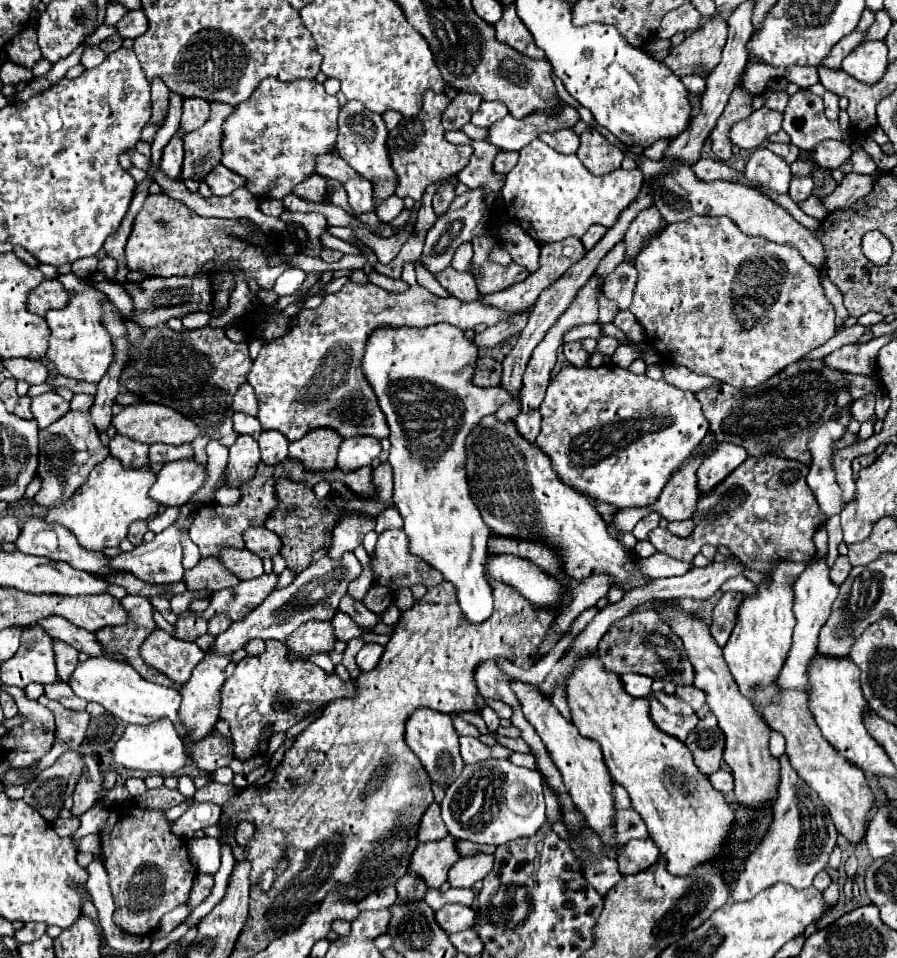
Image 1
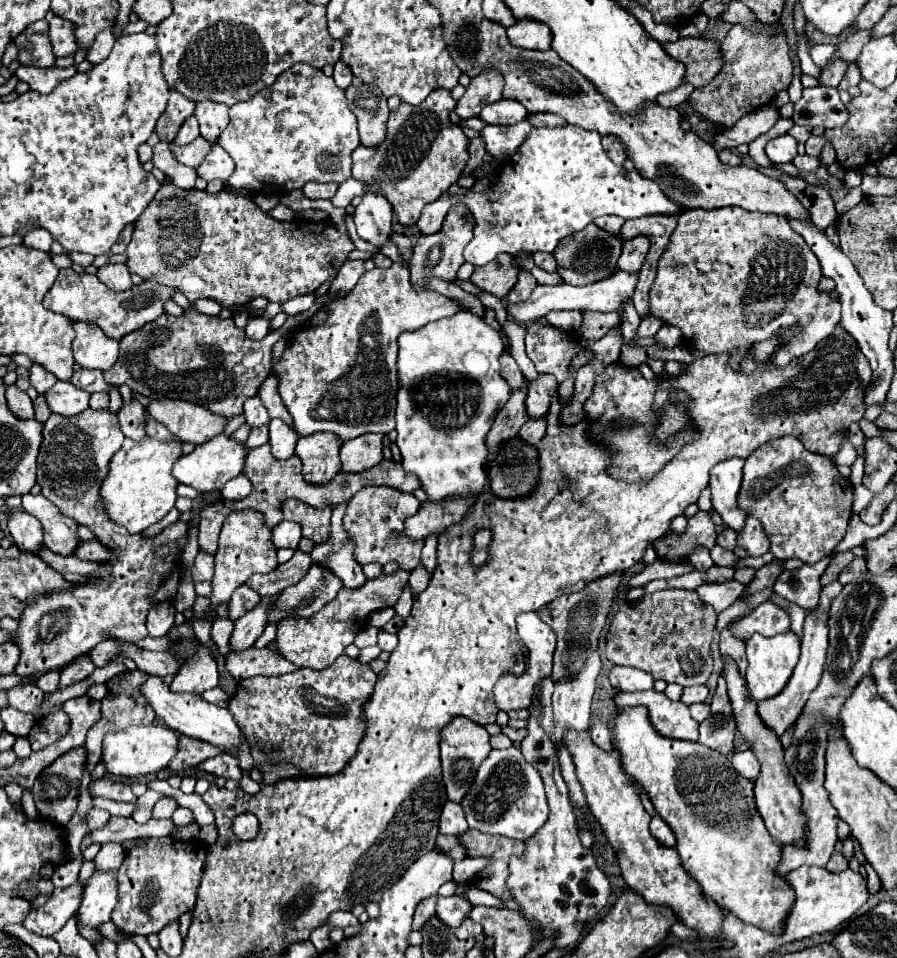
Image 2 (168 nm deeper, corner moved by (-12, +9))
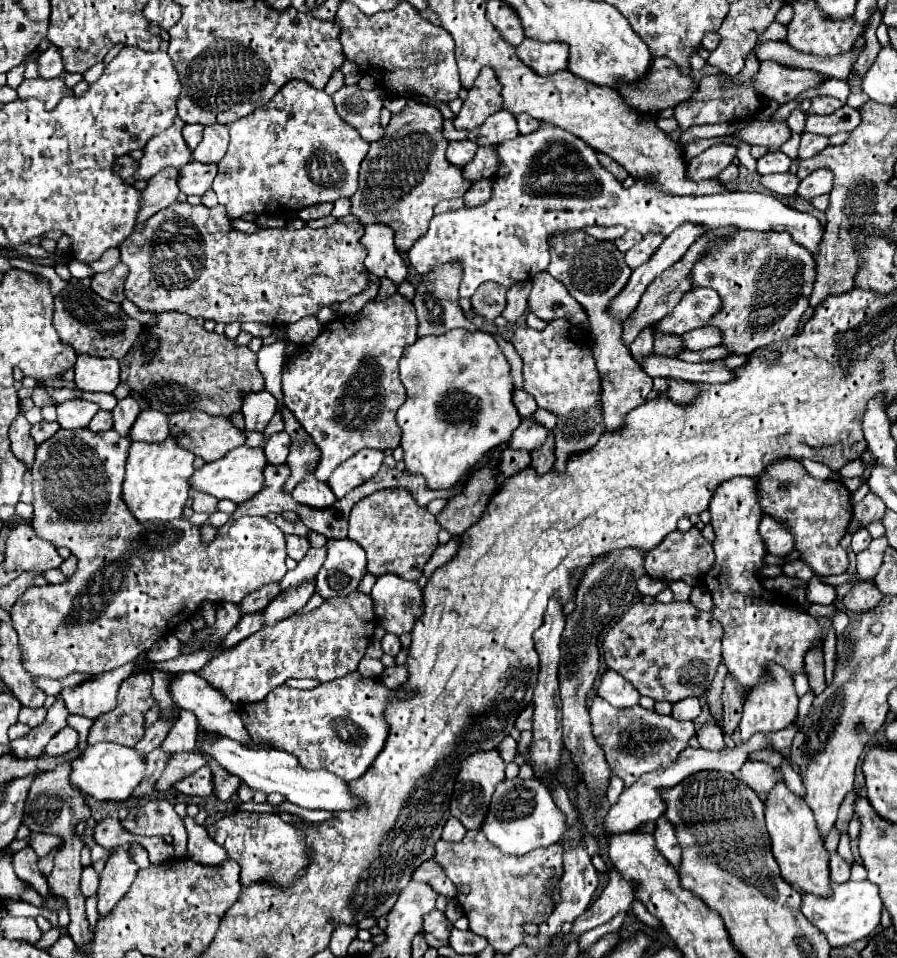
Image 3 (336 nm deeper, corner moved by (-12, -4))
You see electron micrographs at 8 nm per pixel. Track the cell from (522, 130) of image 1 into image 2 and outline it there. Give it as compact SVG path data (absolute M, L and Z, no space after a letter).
M525 118L523 122L517 122L513 126L485 126L481 130L481 138L485 140L487 152L493 158L507 160L527 140L531 130L533 126L529 124L529 118Z

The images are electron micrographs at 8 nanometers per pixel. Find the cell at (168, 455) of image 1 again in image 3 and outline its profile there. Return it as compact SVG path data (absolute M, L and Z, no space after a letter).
M145 409L135 419L129 437L131 441L145 441L145 443L161 443L169 437L169 417L163 411Z

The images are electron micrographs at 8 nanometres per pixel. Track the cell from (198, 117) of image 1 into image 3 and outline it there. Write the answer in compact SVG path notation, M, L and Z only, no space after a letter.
M205 127L203 141L193 151L193 159L199 163L219 163L225 157L229 145L229 129L227 127Z

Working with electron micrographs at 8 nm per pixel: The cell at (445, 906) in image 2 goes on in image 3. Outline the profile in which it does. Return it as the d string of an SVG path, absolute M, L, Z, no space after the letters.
M437 909L423 917L423 931L425 931L425 933L431 933L431 935L437 937L437 939L447 939L447 937L449 937L447 925L449 925L449 921L447 921L445 913L441 913L441 911L437 911Z

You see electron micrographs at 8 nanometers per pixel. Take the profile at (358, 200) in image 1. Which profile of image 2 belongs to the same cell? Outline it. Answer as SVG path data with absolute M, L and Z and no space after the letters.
M367 192L361 198L361 204L355 208L353 222L357 226L357 234L363 240L369 240L375 246L381 246L383 242L389 240L389 234L391 234L393 208L389 206L383 194Z

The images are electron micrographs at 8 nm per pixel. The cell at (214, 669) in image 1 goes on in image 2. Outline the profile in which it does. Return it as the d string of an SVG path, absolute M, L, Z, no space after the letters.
M261 598L261 604L257 604L249 614L239 618L235 622L235 630L229 638L229 652L241 652L253 646L253 642L261 636L261 632L267 626L267 610L273 604L273 598Z

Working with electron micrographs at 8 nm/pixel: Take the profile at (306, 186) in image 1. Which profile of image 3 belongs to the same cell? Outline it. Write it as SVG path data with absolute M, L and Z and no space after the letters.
M323 203L323 205L305 207L305 209L297 211L297 217L303 219L303 221L309 221L309 219L321 219L321 217L331 215L331 211L333 211L333 203Z

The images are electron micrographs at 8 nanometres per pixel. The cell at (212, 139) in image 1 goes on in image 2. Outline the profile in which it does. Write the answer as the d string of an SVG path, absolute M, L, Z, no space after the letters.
M199 136L189 146L173 146L173 154L177 154L179 162L185 162L185 166L197 168L197 166L201 166L201 162L205 160L205 156L213 148L213 144L217 144L217 142L209 142L203 136Z

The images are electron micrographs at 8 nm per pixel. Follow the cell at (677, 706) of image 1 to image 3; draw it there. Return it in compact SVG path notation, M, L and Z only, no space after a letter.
M715 723L701 727L697 731L697 739L699 739L701 747L707 749L707 751L721 751L721 749L725 749L723 733L721 733L721 729Z

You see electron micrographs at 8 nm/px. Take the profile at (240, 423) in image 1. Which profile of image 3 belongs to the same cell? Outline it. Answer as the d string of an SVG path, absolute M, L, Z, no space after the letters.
M259 391L245 397L241 407L241 413L245 417L245 431L263 433L271 417L275 415L275 409L277 409L277 401L269 391Z

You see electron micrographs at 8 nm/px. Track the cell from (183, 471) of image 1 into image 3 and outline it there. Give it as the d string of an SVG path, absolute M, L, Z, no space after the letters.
M241 445L233 451L229 451L223 459L213 461L213 463L205 463L201 469L197 469L191 479L191 485L195 491L209 493L217 499L231 499L235 503L243 503L243 501L249 501L251 497L255 497L265 487L263 471L267 465L269 463L267 463L267 457L261 447L251 449L247 445Z

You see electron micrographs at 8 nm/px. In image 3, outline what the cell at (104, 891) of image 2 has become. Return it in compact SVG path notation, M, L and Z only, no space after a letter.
M131 845L117 847L101 873L101 887L97 891L97 907L101 915L111 911L111 907L129 891L137 871L139 867L131 857Z

